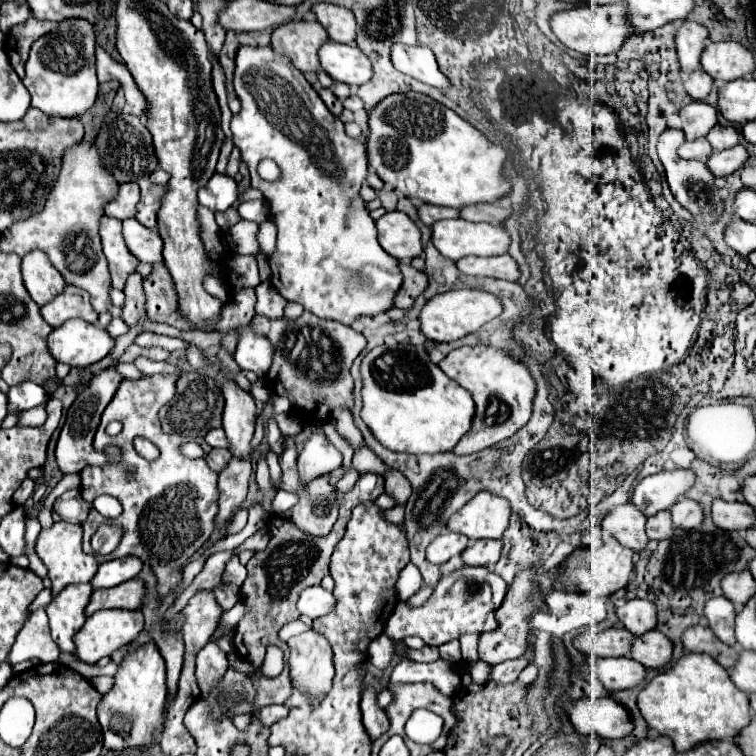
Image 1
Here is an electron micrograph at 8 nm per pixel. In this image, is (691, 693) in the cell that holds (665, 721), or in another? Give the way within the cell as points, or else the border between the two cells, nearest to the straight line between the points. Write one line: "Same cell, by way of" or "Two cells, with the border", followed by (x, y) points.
Same cell, by way of (674, 707), (684, 705)

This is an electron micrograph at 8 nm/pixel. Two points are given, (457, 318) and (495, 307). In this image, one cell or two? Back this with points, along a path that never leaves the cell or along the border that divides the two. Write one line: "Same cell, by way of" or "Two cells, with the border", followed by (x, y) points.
Same cell, by way of (475, 308)

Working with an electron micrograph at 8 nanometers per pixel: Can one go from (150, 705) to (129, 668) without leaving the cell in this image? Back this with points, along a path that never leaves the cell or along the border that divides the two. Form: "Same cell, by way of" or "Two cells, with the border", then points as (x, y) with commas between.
Same cell, by way of (143, 688)

